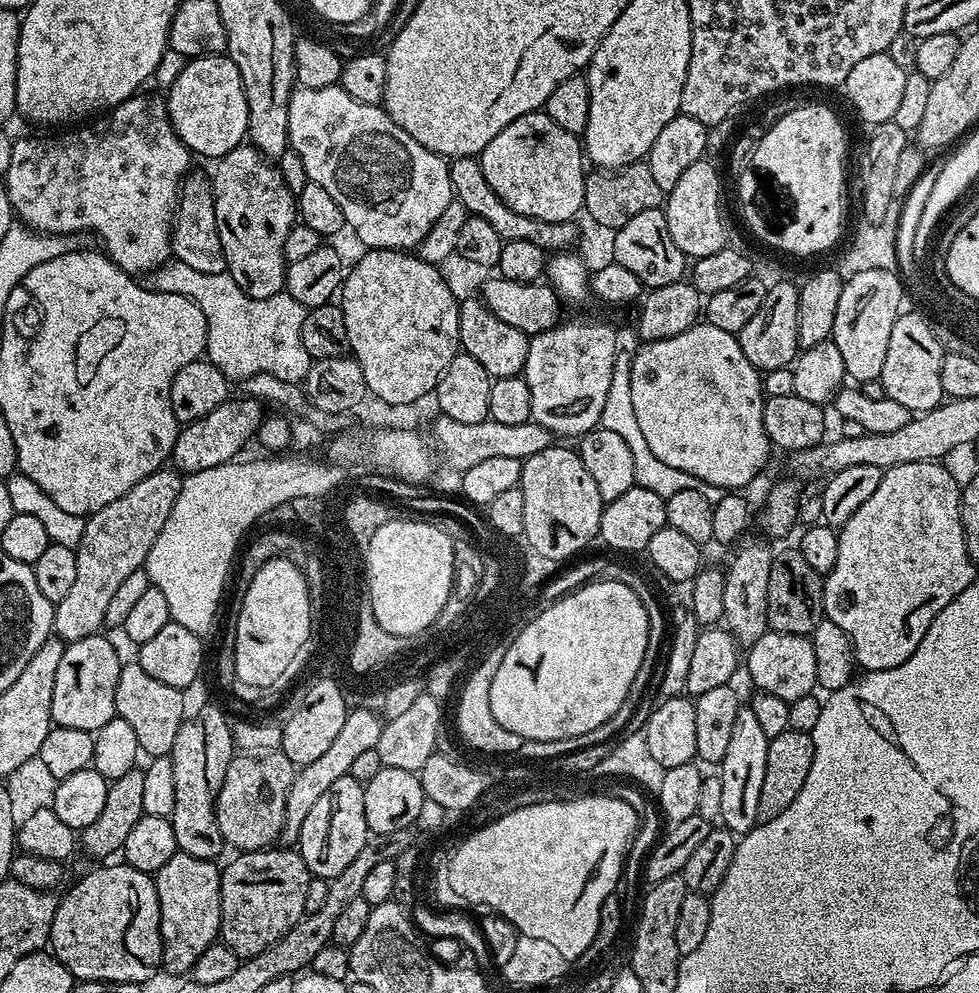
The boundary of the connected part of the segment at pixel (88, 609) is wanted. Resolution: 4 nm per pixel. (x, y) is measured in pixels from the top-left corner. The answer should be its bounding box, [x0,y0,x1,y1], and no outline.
[52,466,181,642]

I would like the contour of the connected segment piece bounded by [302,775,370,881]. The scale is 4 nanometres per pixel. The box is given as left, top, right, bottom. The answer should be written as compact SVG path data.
M350 775L338 778L334 782L330 795L327 797L328 804L328 829L324 832L324 845L316 844L313 848L303 849L302 855L308 871L313 877L321 880L333 880L366 846L370 835L366 822L366 802L364 801L364 785Z

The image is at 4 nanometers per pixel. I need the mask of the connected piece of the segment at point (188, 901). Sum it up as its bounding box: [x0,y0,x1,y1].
[154,850,221,977]

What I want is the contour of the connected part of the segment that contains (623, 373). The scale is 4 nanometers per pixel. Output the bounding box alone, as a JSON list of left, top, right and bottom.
[599,348,698,499]

